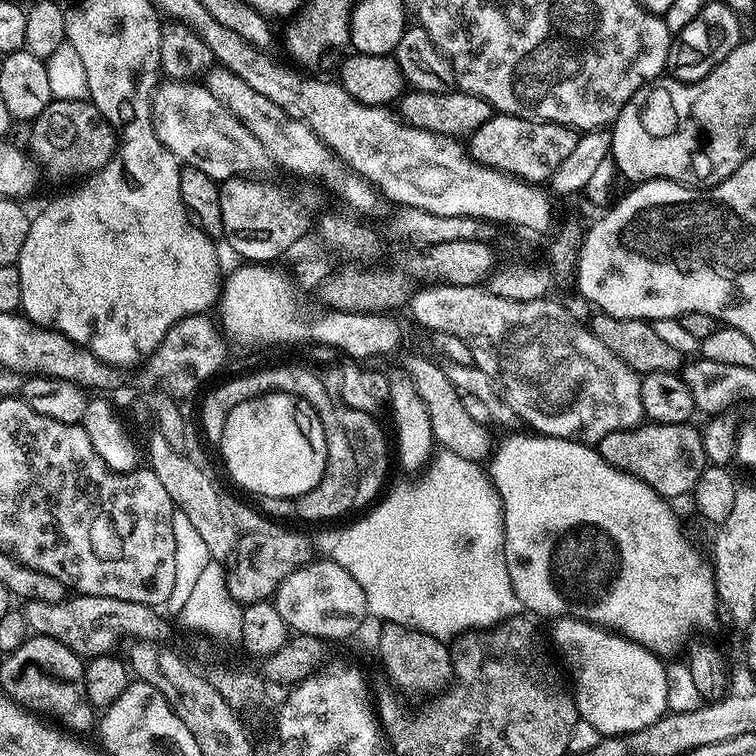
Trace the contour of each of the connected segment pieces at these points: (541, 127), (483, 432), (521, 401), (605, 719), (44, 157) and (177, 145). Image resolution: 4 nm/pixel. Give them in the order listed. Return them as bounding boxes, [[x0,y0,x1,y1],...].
[[470,114,577,182],[406,356,494,462],[410,284,645,446],[550,616,669,738],[31,98,117,180],[152,79,269,182]]

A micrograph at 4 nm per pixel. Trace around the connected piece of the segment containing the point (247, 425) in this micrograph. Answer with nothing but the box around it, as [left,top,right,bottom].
[218,392,326,498]

